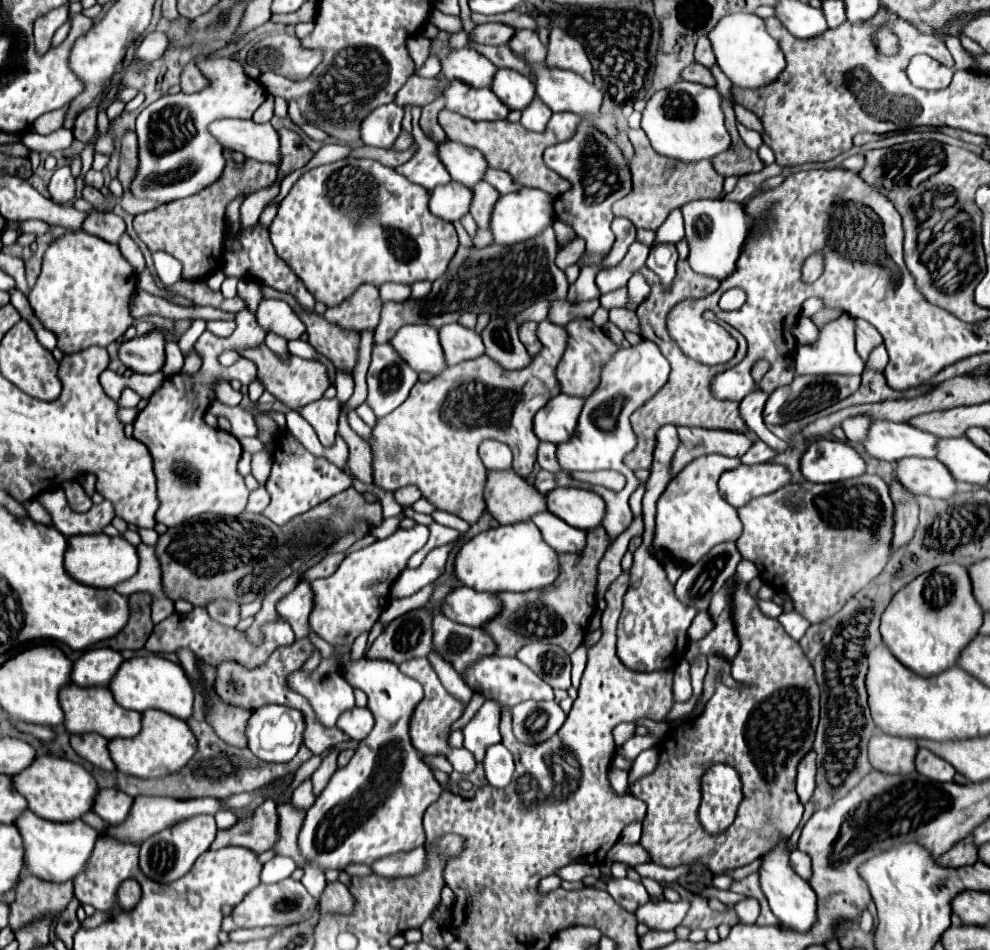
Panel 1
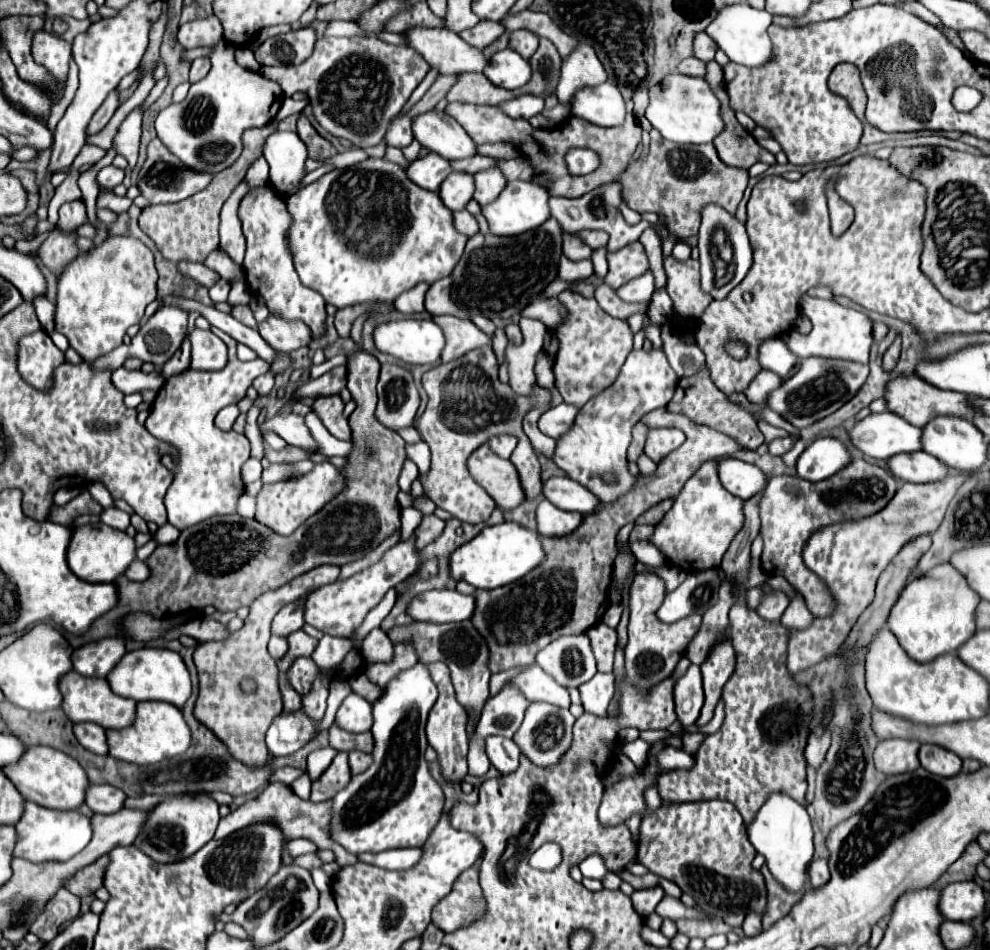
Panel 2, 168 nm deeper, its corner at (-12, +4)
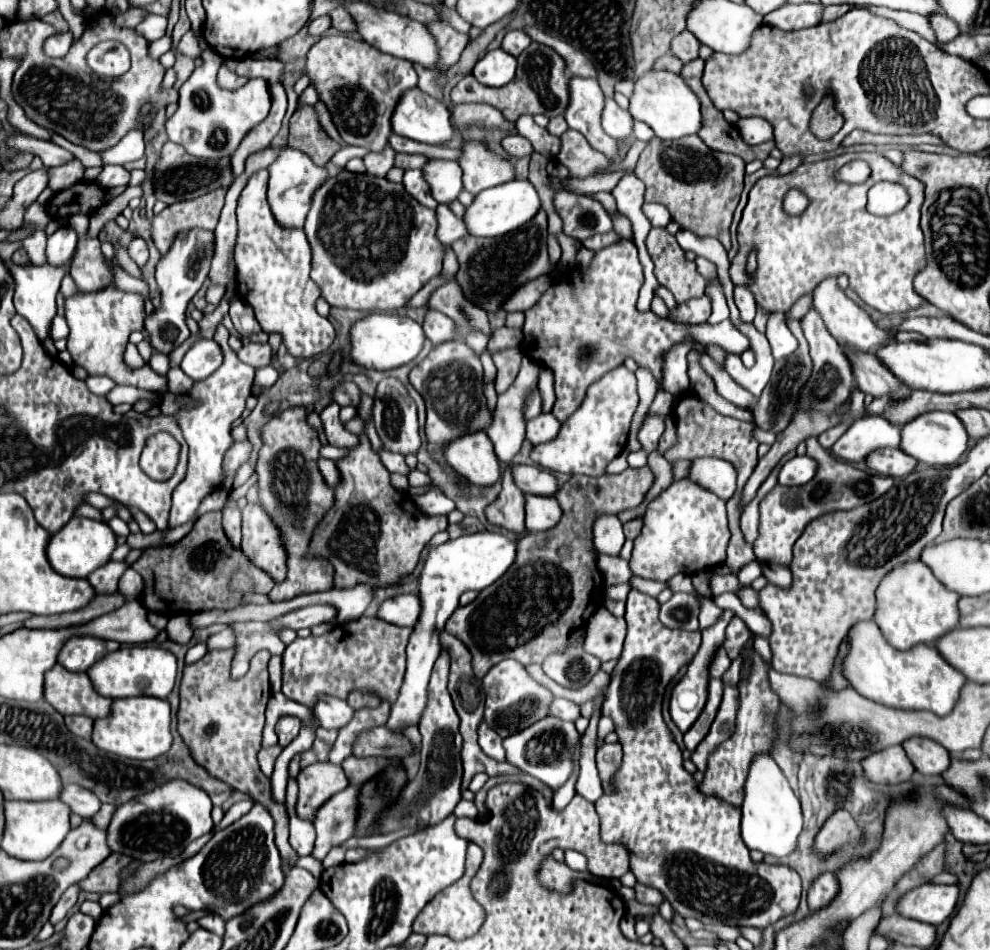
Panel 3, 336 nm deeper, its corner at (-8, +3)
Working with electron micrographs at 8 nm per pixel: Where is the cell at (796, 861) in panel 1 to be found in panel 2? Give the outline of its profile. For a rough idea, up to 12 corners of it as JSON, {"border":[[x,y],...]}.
{"border":[[825,858],[809,864],[813,888],[827,884],[829,868]]}

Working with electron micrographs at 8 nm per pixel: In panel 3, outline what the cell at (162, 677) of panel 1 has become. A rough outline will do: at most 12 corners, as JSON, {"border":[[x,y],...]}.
{"border":[[123,645],[87,671],[103,697],[165,699],[177,661]]}

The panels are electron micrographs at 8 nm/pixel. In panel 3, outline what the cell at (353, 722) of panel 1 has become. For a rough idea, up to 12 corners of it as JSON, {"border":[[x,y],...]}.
{"border":[[319,697],[321,727],[341,729],[355,711],[343,699]]}

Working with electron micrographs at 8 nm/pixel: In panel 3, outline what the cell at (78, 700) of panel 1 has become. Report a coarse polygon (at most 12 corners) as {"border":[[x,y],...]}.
{"border":[[47,671],[43,697],[61,715],[99,719],[111,699],[87,673]]}

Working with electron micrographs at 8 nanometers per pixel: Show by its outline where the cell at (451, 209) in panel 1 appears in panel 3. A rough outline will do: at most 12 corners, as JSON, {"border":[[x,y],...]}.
{"border":[[429,159],[423,179],[437,203],[451,203],[463,189],[457,161]]}

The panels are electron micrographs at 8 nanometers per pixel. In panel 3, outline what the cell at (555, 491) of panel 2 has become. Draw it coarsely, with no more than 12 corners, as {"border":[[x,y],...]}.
{"border":[[511,465],[523,493],[553,497],[555,477],[537,465]]}

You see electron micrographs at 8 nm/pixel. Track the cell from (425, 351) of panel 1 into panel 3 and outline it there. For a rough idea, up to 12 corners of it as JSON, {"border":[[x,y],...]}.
{"border":[[395,313],[351,325],[349,357],[387,371],[423,349],[423,327]]}

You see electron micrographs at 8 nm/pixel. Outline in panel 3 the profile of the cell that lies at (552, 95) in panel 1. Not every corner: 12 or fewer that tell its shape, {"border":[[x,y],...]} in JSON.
{"border":[[613,99],[603,111],[603,129],[613,139],[631,137],[633,117]]}

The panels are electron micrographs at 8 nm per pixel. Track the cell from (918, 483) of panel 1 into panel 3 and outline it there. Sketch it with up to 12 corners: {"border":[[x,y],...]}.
{"border":[[875,449],[867,467],[879,475],[905,477],[917,461],[901,449]]}

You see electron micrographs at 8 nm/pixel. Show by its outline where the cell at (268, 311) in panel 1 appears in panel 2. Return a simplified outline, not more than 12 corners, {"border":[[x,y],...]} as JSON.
{"border":[[271,312],[257,330],[273,350],[293,352],[311,342],[301,320]]}

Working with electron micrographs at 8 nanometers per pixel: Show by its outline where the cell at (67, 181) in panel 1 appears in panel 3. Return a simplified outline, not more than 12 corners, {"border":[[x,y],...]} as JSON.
{"border":[[71,227],[47,239],[47,265],[67,265],[73,259],[77,235]]}

